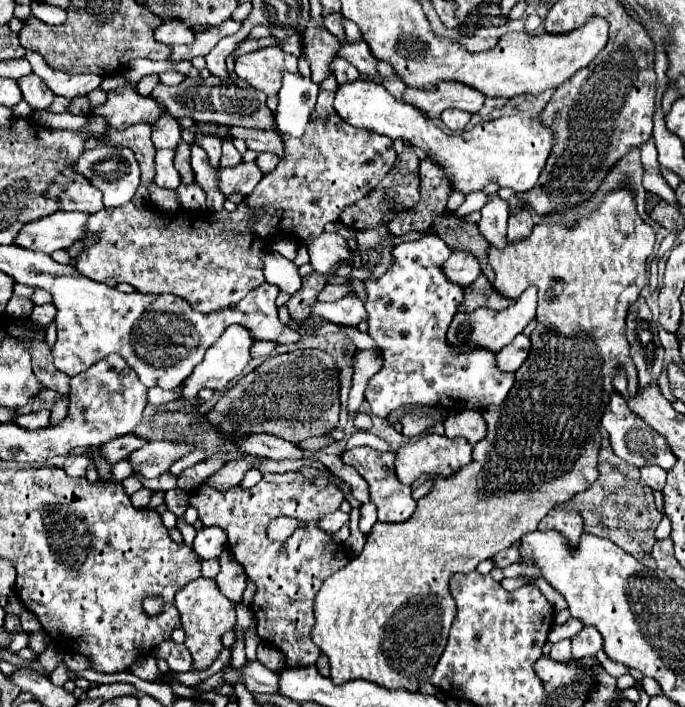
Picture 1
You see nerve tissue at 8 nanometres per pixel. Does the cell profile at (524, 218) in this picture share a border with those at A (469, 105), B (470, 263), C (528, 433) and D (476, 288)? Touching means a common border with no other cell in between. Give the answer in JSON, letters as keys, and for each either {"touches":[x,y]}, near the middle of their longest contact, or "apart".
{"A":"apart","B":"apart","C":{"touches":[522,238]},"D":"apart"}

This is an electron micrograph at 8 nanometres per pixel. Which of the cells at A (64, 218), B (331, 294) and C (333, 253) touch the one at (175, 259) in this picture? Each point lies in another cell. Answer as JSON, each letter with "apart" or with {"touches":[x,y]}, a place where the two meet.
{"A":{"touches":[85,225]},"B":"apart","C":{"touches":[313,234]}}

